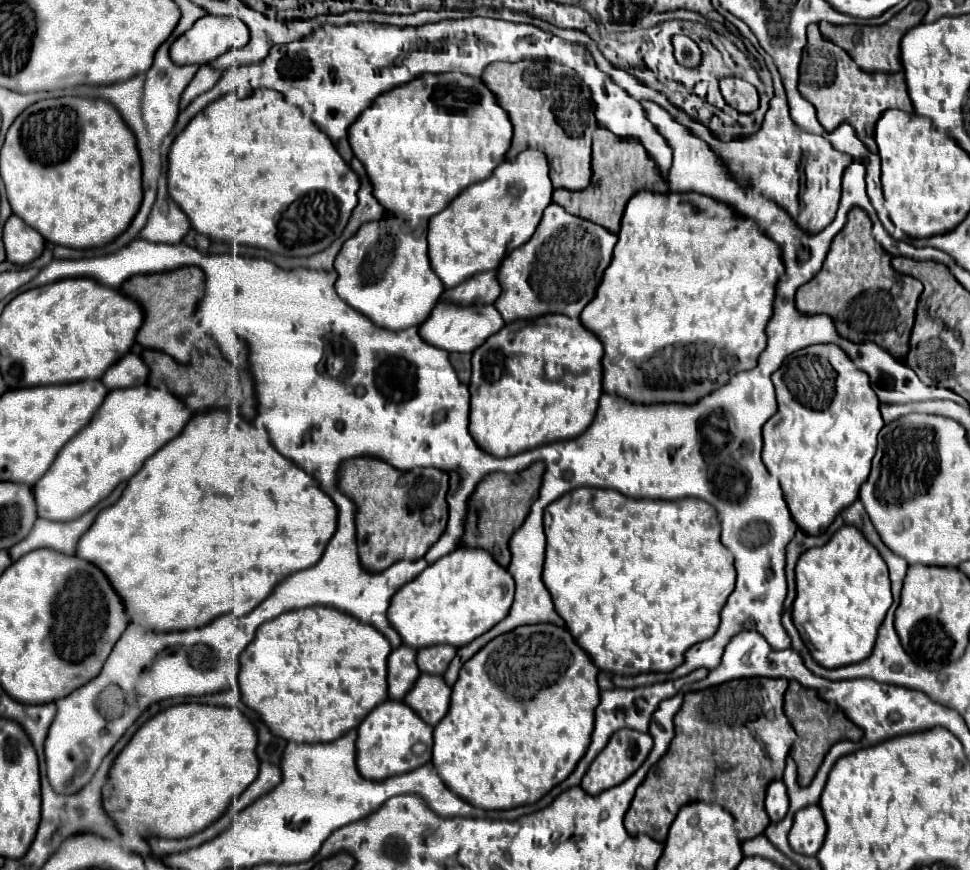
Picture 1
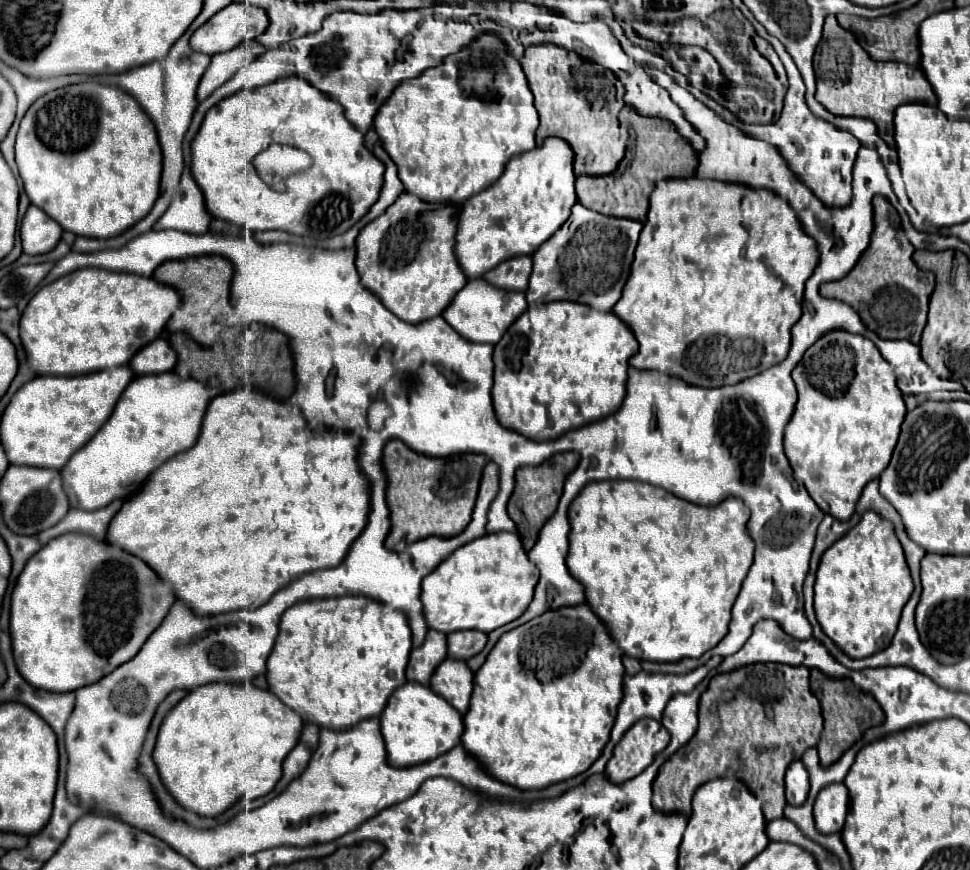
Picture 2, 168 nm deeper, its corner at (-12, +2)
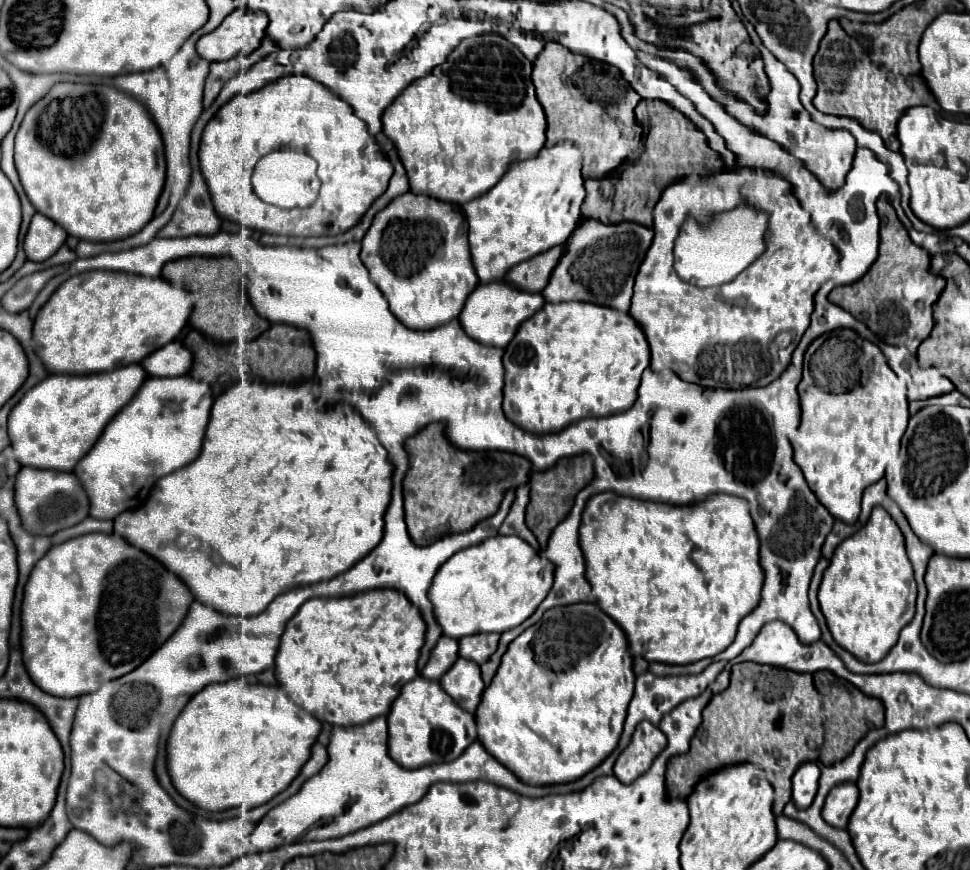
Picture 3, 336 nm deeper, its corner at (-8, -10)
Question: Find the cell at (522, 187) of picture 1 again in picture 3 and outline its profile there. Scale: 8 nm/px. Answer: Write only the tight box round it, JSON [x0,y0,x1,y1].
[462,141,586,283]

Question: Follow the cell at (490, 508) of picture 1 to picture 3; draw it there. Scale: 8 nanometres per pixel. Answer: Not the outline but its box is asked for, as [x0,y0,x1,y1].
[526,453,594,549]

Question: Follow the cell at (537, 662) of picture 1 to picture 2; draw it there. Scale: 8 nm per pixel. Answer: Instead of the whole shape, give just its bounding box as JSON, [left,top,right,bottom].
[460,605,622,791]

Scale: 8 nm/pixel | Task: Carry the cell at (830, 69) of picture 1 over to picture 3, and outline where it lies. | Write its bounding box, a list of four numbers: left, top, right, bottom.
[814,19,940,151]

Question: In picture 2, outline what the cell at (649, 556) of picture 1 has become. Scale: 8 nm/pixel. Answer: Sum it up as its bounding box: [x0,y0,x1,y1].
[566,481,754,663]

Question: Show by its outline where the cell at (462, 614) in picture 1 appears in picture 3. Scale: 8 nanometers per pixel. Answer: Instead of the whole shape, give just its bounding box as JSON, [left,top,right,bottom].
[432,535,554,639]

